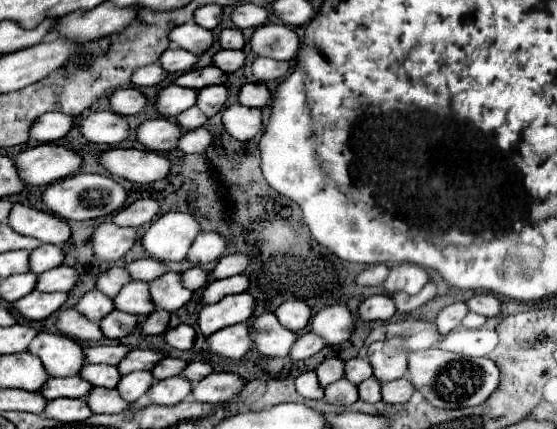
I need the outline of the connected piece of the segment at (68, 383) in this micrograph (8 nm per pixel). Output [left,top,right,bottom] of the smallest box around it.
[41,376,91,400]

